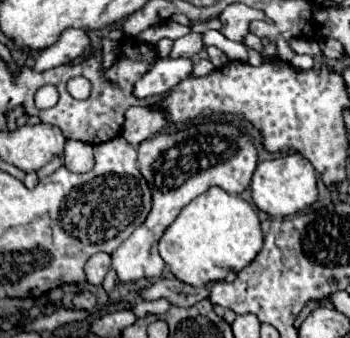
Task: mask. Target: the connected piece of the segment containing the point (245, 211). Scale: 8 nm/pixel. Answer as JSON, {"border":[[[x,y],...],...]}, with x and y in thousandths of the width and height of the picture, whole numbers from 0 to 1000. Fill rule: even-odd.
{"border":[[[620,550],[546,592],[454,710],[454,751],[471,781],[517,834],[546,846],[597,846],[654,805],[694,799],[746,734],[751,686],[723,609]]]}

